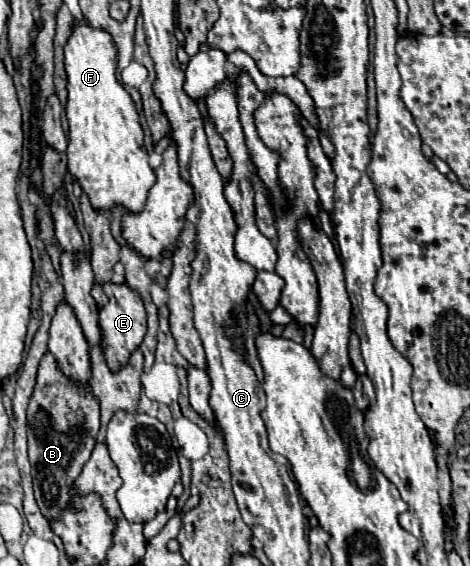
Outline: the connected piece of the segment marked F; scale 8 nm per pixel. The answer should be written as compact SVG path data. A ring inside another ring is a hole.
M85 20L73 22L71 36L65 44L65 72L67 72L67 120L69 120L69 146L67 162L73 178L79 180L83 192L89 196L95 210L109 210L121 204L129 212L139 212L147 202L147 192L155 184L155 172L149 166L149 156L143 146L143 130L135 102L129 92L119 84L115 76L117 48L111 34L103 28L95 28Z

